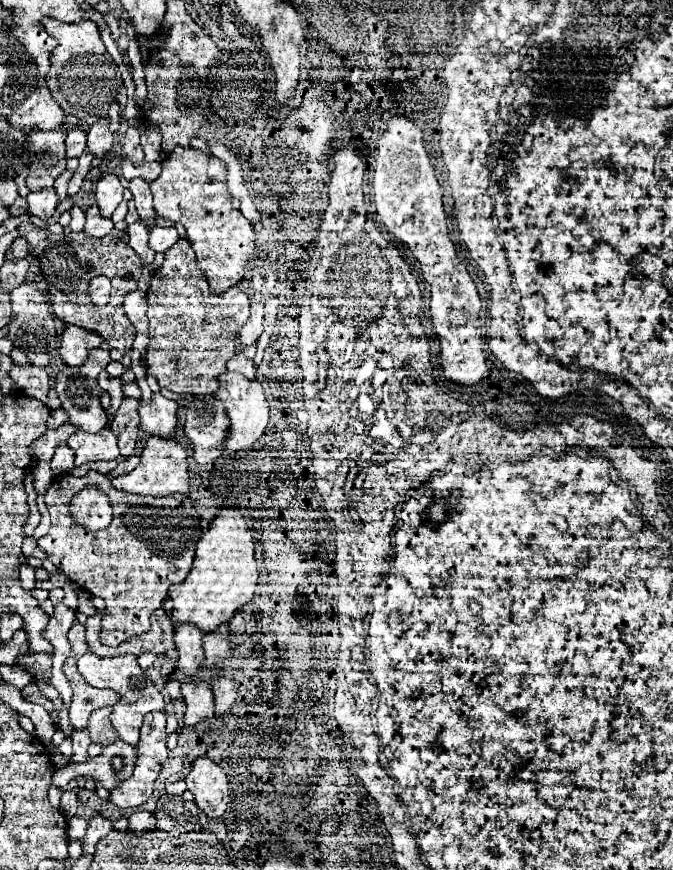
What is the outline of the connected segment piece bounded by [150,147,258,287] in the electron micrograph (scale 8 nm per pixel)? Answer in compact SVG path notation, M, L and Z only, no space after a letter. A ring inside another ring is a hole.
M174 147L172 153L168 155L166 161L162 161L162 173L156 181L150 183L150 191L154 195L154 209L160 217L170 219L174 223L182 223L186 227L186 237L196 253L198 267L206 275L210 285L220 285L220 287L230 287L236 285L248 271L248 263L256 257L256 247L258 247L258 235L254 225L248 221L250 215L256 215L256 205L245 202L241 205L241 200L231 194L227 185L227 164L220 159L216 159L210 153L192 149L192 147ZM233 199L240 201L238 209L233 207Z

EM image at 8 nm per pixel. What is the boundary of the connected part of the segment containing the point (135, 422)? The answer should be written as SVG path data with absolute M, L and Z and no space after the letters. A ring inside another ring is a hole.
M126 397L110 425L112 433L118 437L118 447L122 457L134 455L140 431L140 417L138 417L138 399Z

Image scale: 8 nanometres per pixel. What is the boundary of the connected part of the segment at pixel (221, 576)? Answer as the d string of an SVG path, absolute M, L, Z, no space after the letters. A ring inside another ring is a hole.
M222 505L210 521L208 529L200 535L194 567L188 577L170 587L170 599L174 603L172 617L178 623L192 623L200 631L214 631L220 623L228 623L234 613L250 603L256 595L256 543L252 543L252 525L278 525L286 517L276 519L244 519L240 509L270 509L270 507L236 507ZM220 549L220 551L216 551ZM220 571L220 573L216 573ZM252 587L252 589L250 589Z

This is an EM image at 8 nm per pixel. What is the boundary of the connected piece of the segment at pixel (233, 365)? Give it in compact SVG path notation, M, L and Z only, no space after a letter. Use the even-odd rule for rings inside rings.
M236 355L228 361L228 369L230 371L238 371L242 375L246 375L248 379L254 379L254 367L252 367L252 361L246 359L244 355Z

